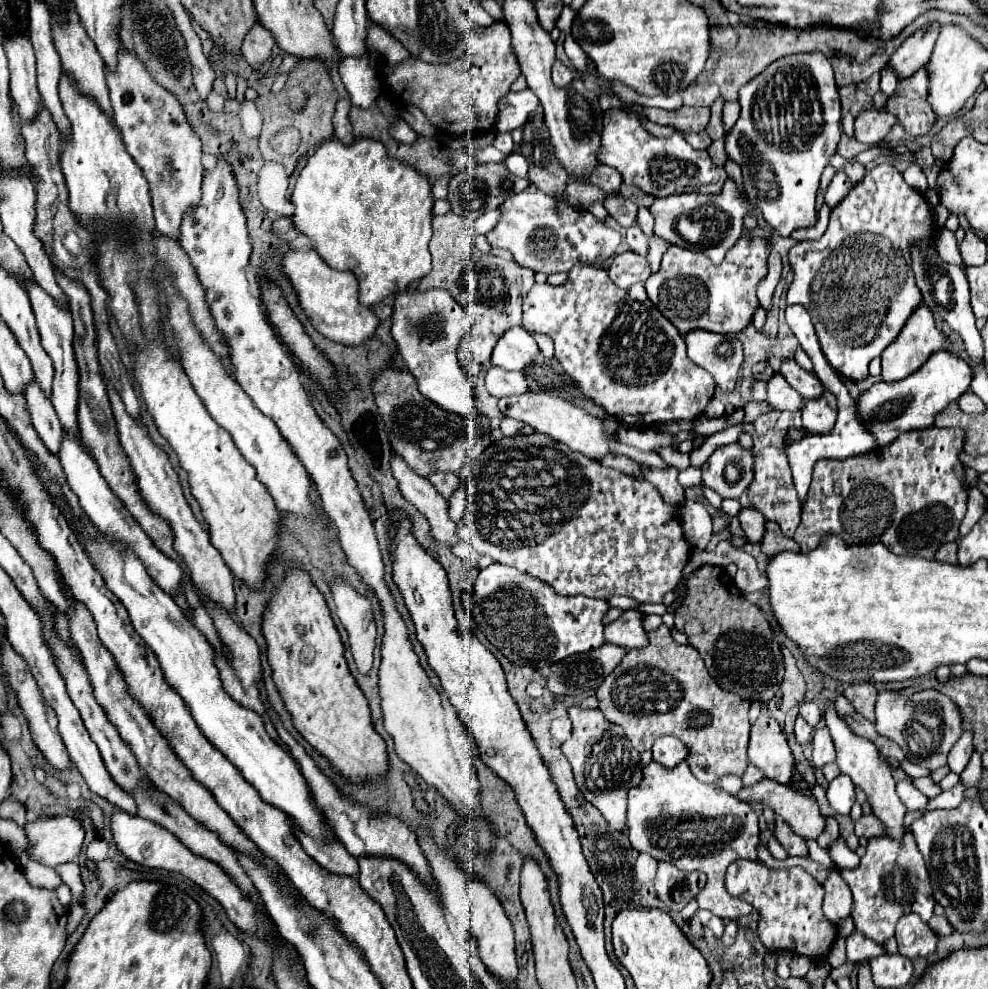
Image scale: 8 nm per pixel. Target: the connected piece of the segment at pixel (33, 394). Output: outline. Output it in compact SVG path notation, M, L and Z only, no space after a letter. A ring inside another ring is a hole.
M32 379L26 385L24 397L28 401L28 411L30 411L32 425L38 433L38 437L42 439L46 449L50 449L50 453L56 455L60 449L60 439L62 439L62 425L58 421L58 415L54 413L54 407L50 405L46 395L38 387L36 379Z

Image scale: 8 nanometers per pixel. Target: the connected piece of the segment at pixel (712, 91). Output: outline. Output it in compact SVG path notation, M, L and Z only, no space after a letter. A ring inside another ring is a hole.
M692 85L684 91L684 105L692 107L710 107L712 101L718 99L718 87L716 85Z

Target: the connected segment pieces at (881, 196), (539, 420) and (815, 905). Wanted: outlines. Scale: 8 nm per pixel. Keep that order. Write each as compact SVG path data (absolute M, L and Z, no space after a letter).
M880 163L874 169L866 171L864 179L856 183L850 193L832 209L830 223L820 241L796 243L788 261L794 271L794 281L788 287L786 303L804 305L812 317L820 347L828 363L844 377L852 381L862 381L868 377L868 363L878 357L902 331L914 309L922 305L922 293L916 285L912 273L912 245L918 245L920 251L928 251L934 245L938 235L934 207L926 197L910 187L902 173L890 165Z
M530 391L530 393L524 393L524 395L516 395L516 397L504 397L504 399L498 401L498 407L506 417L528 423L538 433L546 433L554 441L560 441L574 451L580 451L582 455L586 455L590 459L602 459L606 455L616 455L610 449L610 443L618 443L618 435L616 433L610 435L602 419L588 415L584 409L580 409L580 407L560 399L560 397L554 397L552 393Z
M738 859L726 871L726 889L732 897L748 901L760 913L758 935L770 951L790 951L794 955L820 959L836 939L836 927L822 915L824 889L800 867L776 871L758 861Z

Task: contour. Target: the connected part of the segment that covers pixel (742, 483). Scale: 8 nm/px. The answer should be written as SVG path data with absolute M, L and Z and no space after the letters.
M740 445L718 447L702 465L702 481L724 499L740 499L740 495L748 489L752 481L752 453L744 451Z

